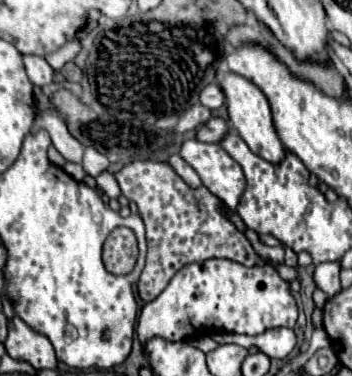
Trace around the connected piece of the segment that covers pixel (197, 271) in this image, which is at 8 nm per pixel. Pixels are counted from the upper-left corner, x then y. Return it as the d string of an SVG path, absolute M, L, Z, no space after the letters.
M207 259L203 263L189 263L185 265L175 277L169 281L165 291L143 305L139 321L137 321L137 335L139 341L145 343L151 337L163 337L169 341L183 341L195 335L207 335L215 331L225 333L245 333L245 335L261 335L273 327L293 327L297 321L297 303L289 291L289 283L283 281L271 265L261 267L243 267L231 259Z

